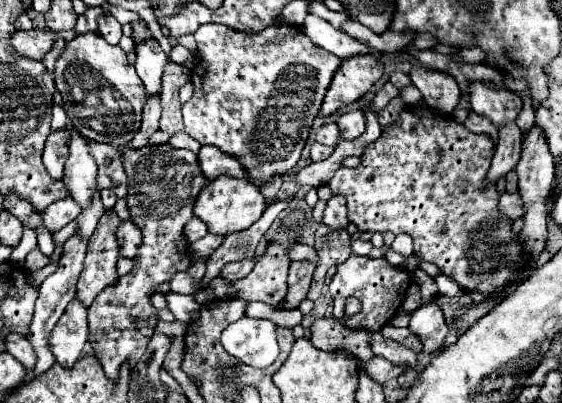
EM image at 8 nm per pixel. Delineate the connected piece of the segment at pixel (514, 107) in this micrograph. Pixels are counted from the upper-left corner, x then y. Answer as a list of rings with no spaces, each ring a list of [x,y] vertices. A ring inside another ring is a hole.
[[[472,81],[468,91],[470,91],[472,109],[478,115],[488,117],[496,127],[508,121],[514,121],[522,111],[522,99],[512,91],[508,91],[506,87],[496,89],[496,87],[484,85],[482,81]]]

